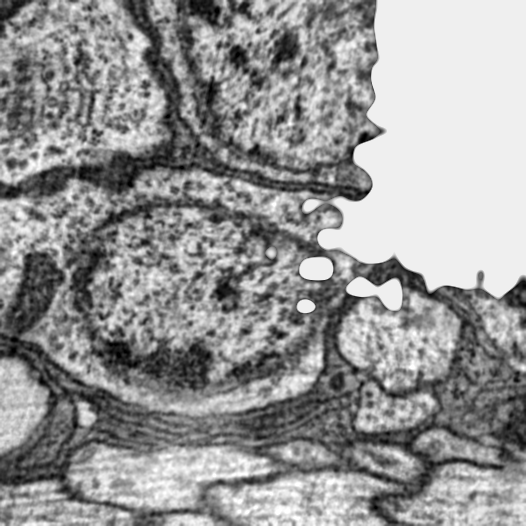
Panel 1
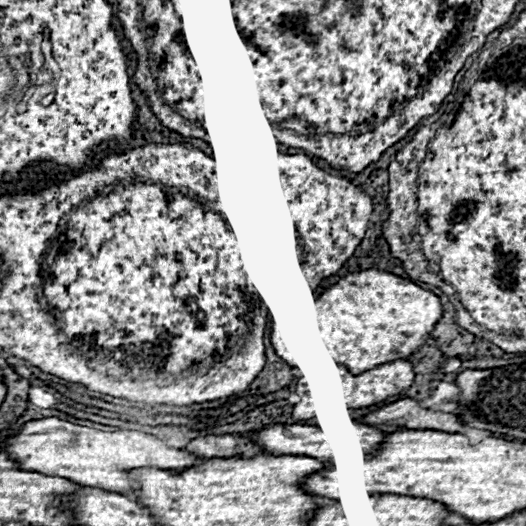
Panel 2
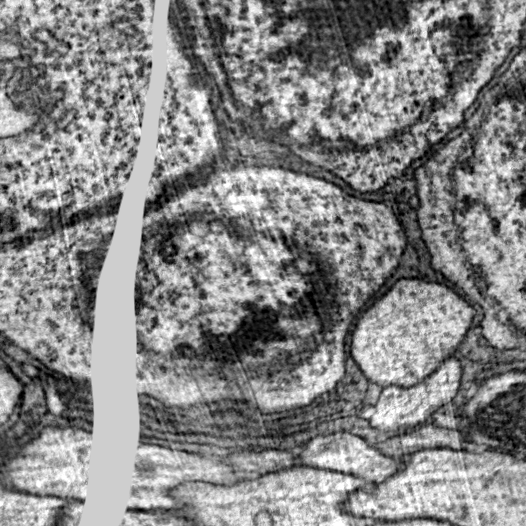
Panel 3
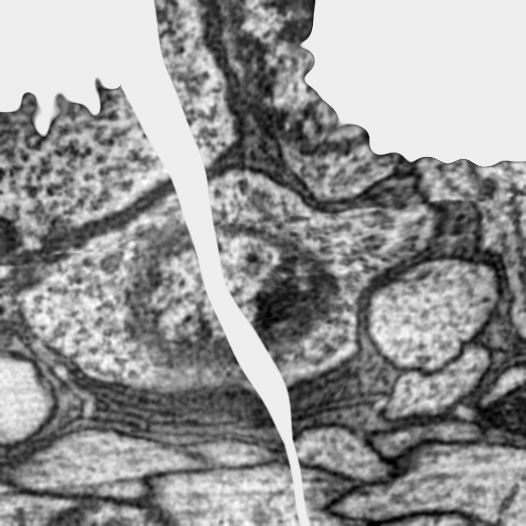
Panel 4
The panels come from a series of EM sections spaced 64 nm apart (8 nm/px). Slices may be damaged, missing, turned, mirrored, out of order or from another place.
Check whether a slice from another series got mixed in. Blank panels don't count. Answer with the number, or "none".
none

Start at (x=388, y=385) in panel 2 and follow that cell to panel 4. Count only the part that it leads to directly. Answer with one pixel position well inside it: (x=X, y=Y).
(x=418, y=394)

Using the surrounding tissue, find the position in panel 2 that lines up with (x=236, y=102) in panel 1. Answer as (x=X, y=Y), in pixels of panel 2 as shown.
(x=180, y=79)

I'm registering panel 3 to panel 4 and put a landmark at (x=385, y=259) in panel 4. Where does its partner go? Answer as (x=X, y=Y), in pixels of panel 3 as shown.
(x=367, y=270)

